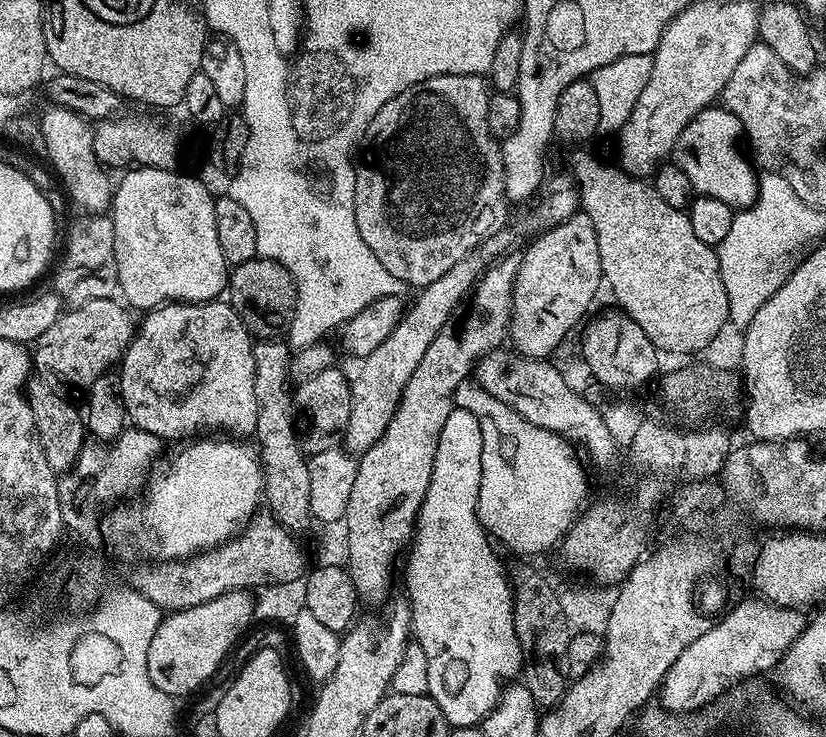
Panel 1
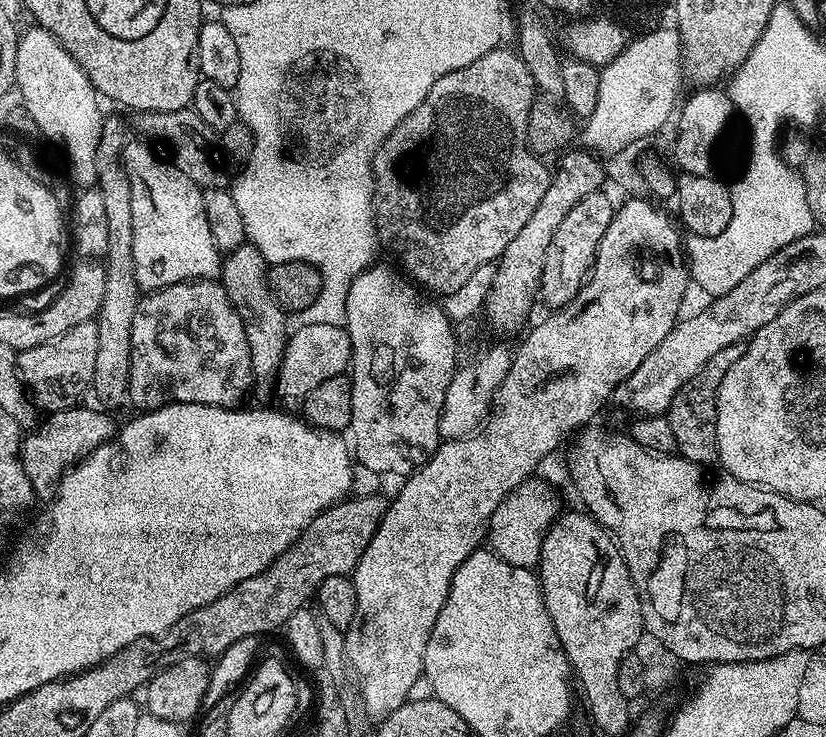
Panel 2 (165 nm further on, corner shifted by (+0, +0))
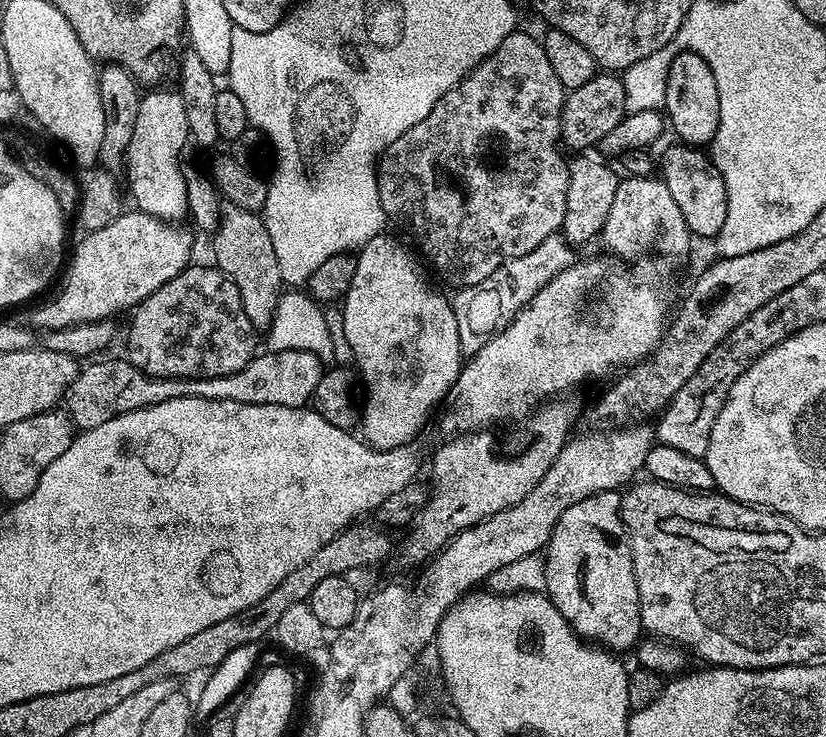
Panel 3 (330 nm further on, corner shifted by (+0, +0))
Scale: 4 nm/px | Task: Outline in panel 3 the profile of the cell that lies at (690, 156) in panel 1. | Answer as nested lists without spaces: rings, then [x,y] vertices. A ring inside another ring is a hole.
[[[677,51],[668,67],[663,111],[670,119],[671,131],[673,128],[683,143],[708,146],[708,143],[715,138],[720,124],[722,128],[722,113],[718,102],[718,82],[706,58],[693,52]]]

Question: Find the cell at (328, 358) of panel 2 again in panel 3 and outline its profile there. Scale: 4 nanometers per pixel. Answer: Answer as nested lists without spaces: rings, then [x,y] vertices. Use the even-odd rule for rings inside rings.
[[[271,350],[261,351],[259,354],[252,357],[252,361],[246,366],[242,366],[242,370],[238,370],[234,374],[226,374],[225,376],[219,376],[218,378],[202,378],[201,380],[187,380],[186,378],[158,378],[157,376],[151,376],[146,374],[142,370],[138,370],[134,365],[127,360],[127,358],[120,358],[120,360],[100,360],[104,358],[96,358],[88,364],[79,369],[74,378],[74,382],[68,387],[66,393],[66,411],[68,417],[72,419],[73,425],[77,429],[83,430],[86,428],[93,428],[94,426],[102,426],[102,422],[106,422],[110,418],[118,418],[118,414],[126,414],[130,410],[138,410],[139,408],[145,408],[146,406],[158,406],[158,402],[170,402],[170,398],[186,398],[187,396],[193,396],[194,398],[210,398],[211,400],[229,400],[230,402],[242,402],[243,404],[277,404],[278,406],[290,406],[291,408],[299,408],[307,405],[312,399],[314,390],[318,386],[318,382],[322,378],[322,374],[326,370],[321,357],[310,354],[306,350],[282,350],[281,352],[274,352]]]

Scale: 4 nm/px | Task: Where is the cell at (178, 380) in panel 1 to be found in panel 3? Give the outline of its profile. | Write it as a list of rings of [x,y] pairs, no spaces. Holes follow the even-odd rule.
[[[215,266],[182,269],[136,305],[131,316],[126,358],[138,370],[158,378],[201,380],[234,374],[258,352],[257,333],[242,310],[238,286]]]

